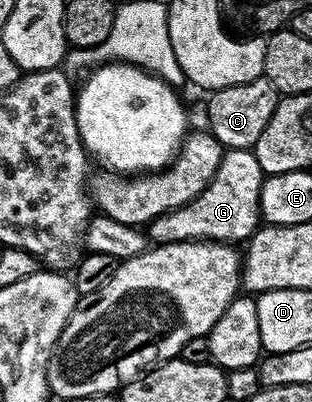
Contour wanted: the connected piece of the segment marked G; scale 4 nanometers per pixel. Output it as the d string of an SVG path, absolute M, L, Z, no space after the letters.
M228 148L223 151L220 170L208 182L208 186L195 200L172 210L168 214L160 214L148 225L148 236L155 245L175 244L185 240L209 240L211 242L235 242L234 240L249 241L250 237L258 231L260 227L260 190L264 173L260 162L256 162L253 151L248 148Z

